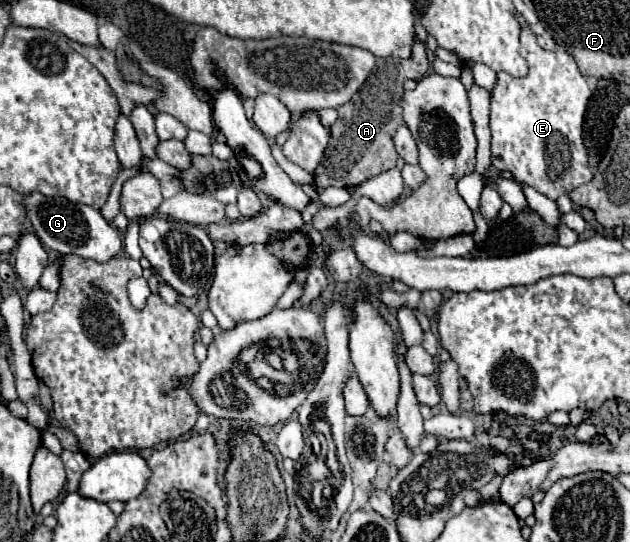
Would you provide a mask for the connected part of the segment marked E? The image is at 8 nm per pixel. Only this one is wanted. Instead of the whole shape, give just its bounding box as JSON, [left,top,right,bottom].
[492,27,592,201]

